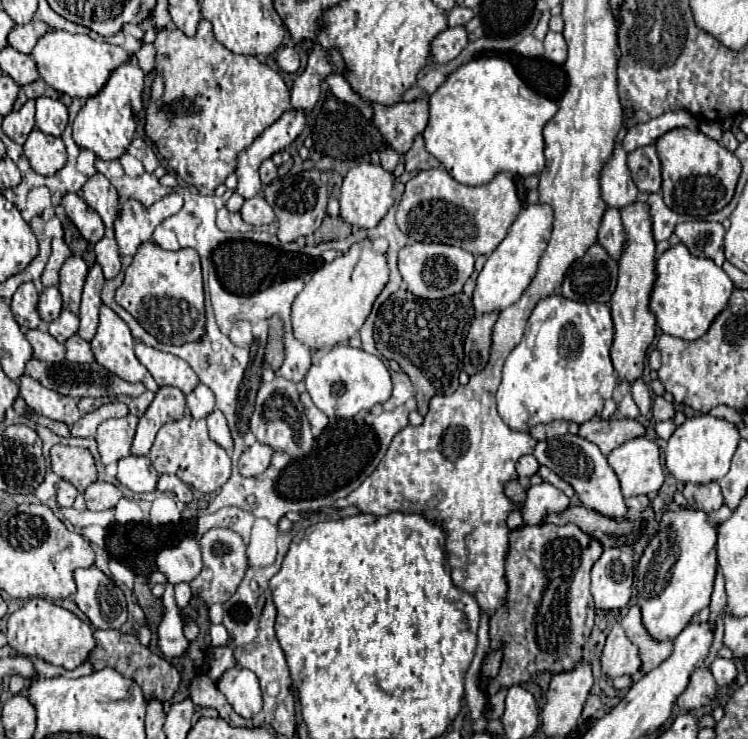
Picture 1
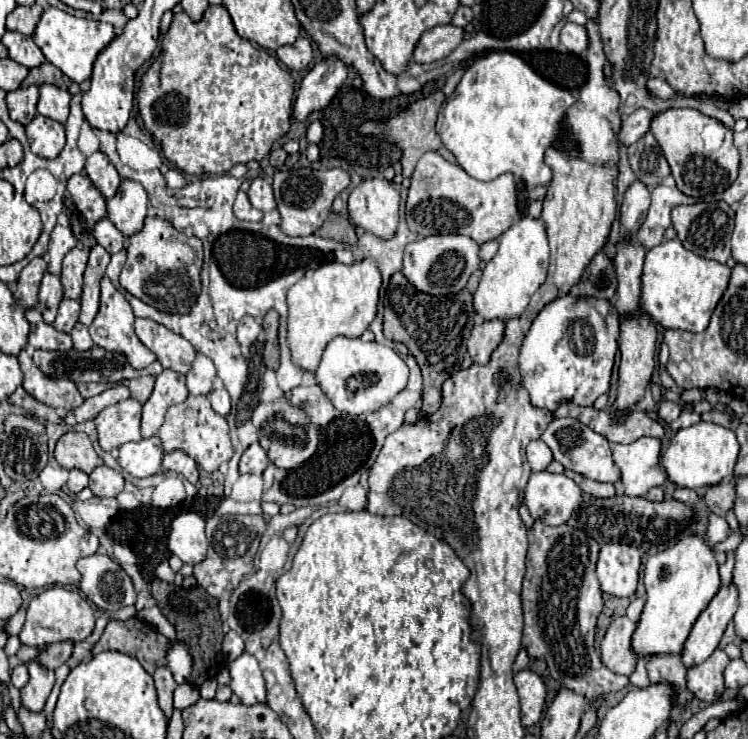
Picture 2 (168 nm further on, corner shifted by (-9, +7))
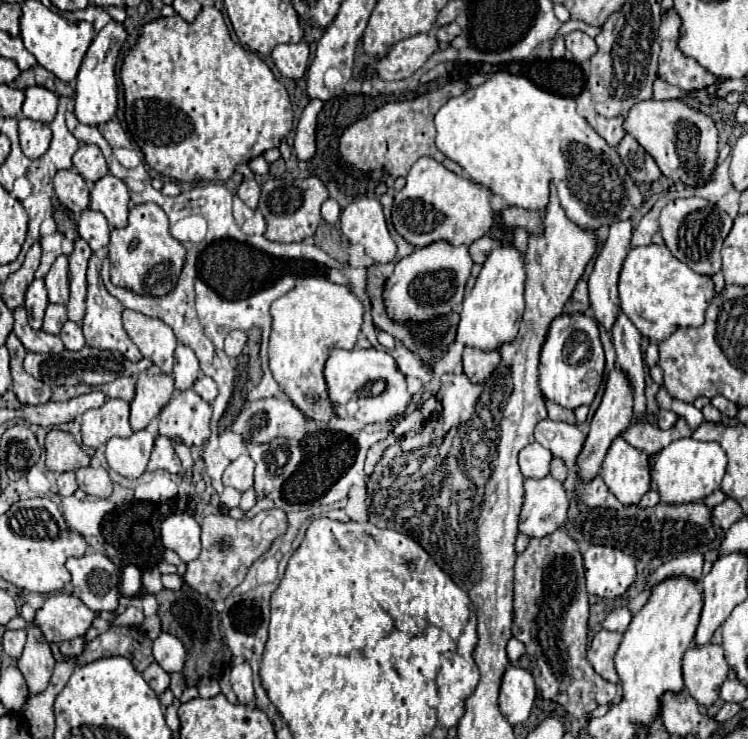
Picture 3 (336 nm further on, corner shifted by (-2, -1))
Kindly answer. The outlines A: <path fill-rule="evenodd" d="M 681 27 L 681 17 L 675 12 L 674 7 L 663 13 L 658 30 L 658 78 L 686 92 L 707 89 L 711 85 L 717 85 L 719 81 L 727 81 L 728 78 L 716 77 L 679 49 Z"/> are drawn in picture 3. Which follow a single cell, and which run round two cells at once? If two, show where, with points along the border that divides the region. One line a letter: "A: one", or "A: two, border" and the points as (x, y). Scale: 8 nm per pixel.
A: one

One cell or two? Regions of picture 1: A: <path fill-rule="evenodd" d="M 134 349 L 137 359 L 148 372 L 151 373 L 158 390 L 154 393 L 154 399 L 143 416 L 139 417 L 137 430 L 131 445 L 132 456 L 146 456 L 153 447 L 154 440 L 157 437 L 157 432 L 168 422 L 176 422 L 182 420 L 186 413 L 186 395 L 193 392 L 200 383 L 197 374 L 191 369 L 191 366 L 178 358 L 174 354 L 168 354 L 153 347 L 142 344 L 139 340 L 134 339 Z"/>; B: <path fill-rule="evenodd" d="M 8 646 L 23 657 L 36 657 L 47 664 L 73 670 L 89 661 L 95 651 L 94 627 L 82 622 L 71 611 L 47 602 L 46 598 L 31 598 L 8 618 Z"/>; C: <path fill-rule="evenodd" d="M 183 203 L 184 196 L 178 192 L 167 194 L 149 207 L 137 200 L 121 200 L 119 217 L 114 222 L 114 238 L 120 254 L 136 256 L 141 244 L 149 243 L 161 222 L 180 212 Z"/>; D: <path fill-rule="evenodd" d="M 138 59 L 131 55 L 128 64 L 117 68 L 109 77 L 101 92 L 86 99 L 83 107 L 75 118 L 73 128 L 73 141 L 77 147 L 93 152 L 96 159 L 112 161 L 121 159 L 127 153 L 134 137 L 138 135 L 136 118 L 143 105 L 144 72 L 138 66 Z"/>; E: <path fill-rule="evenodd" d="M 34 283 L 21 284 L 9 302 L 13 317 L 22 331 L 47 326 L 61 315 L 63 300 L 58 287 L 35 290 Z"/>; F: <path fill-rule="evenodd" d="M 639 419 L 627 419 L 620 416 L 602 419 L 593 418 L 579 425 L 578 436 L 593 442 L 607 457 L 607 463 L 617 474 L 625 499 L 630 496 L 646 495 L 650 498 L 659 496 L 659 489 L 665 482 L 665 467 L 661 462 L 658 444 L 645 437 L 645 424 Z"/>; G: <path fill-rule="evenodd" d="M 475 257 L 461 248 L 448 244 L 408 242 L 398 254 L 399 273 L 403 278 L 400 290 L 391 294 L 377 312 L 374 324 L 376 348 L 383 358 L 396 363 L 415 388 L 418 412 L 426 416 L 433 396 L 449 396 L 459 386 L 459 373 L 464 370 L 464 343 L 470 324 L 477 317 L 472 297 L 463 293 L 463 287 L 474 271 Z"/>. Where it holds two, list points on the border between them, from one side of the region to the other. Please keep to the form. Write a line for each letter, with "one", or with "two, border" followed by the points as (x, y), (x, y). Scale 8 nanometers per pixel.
A: two, border (158, 388), (164, 385), (172, 385), (178, 387), (186, 394)
B: one
C: one
D: one
E: two, border (40, 290), (36, 309), (43, 324)
F: two, border (644, 435), (628, 439), (605, 456)
G: two, border (403, 286), (414, 295), (423, 298), (440, 298), (462, 291)

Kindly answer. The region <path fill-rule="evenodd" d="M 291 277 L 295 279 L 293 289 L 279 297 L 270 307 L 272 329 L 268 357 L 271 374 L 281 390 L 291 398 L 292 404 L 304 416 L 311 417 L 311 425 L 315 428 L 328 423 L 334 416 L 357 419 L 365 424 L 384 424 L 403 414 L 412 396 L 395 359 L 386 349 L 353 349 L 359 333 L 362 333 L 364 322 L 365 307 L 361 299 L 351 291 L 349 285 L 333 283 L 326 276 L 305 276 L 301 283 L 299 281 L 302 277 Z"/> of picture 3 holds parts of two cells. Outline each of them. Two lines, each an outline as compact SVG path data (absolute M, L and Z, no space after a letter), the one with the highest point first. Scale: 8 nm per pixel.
M293 276L293 289L279 297L270 307L272 329L268 343L271 374L292 404L304 416L311 417L311 425L318 427L336 416L327 394L323 367L330 351L339 348L351 350L362 333L365 307L349 285L331 282L324 277Z
M339 349L327 356L323 367L328 397L336 416L343 419L357 419L361 423L384 424L405 412L412 400L405 376L388 350Z

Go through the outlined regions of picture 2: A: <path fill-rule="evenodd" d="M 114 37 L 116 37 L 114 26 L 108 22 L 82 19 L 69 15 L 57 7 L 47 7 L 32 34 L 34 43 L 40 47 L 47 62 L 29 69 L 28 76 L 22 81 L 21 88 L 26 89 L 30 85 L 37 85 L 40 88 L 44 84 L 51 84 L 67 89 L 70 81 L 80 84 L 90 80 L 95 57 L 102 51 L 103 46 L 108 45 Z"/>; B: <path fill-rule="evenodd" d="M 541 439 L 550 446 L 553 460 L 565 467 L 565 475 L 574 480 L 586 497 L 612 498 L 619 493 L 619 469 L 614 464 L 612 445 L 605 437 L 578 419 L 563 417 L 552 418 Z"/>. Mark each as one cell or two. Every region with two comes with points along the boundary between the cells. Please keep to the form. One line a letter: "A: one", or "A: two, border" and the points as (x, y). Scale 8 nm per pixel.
A: two, border (47, 62), (51, 62), (69, 81)
B: two, border (565, 469), (575, 470), (590, 478), (617, 485)

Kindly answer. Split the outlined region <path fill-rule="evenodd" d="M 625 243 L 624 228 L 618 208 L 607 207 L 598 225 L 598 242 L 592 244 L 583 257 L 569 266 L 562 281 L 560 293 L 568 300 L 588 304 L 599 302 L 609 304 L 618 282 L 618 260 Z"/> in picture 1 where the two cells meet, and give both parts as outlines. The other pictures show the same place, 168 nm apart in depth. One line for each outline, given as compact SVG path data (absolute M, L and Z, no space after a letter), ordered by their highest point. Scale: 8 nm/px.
M607 207L598 225L598 241L615 260L621 257L625 243L624 228L618 208Z
M599 241L569 266L560 293L568 300L609 304L618 282L618 261Z

